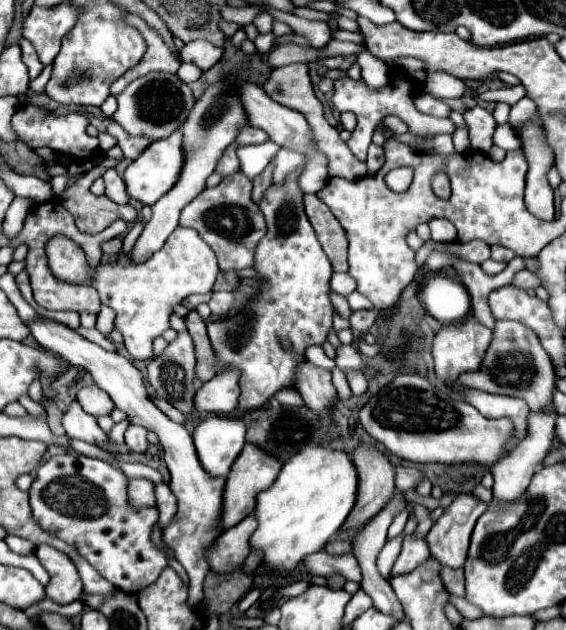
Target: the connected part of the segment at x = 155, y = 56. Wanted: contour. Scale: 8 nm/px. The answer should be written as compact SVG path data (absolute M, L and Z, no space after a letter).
M127 16L125 22L141 32L141 36L147 42L147 52L141 58L139 66L133 66L131 70L127 70L127 74L123 74L121 78L117 78L111 84L111 94L113 96L119 94L135 78L147 76L149 72L169 72L169 74L175 74L177 68L181 66L181 60L175 58L175 54L171 54L171 50L165 46L165 42L159 40L159 34L155 34L155 30L151 30L147 24L143 24L143 20L139 16Z

